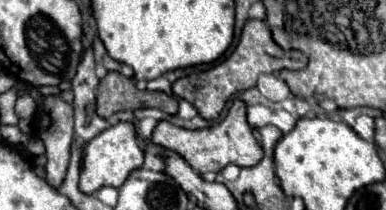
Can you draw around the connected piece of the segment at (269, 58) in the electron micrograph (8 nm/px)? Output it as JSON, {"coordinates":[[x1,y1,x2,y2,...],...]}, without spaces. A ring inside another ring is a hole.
{"coordinates":[[250,19,250,21,246,21,246,25,242,29,240,43,238,43,238,47,234,49,234,53,230,57,226,57,222,63,216,63,212,69,206,69,202,73,178,79,172,85,172,91,178,97,192,103,198,109,198,113,204,119,210,121,210,119,216,119,220,115,226,101,234,93,240,93,244,89,254,87,258,75,262,75,262,73,278,73,282,69,304,69,306,65,308,65,308,57,302,51,294,51,294,49,284,51,280,45,274,43,266,21]]}

